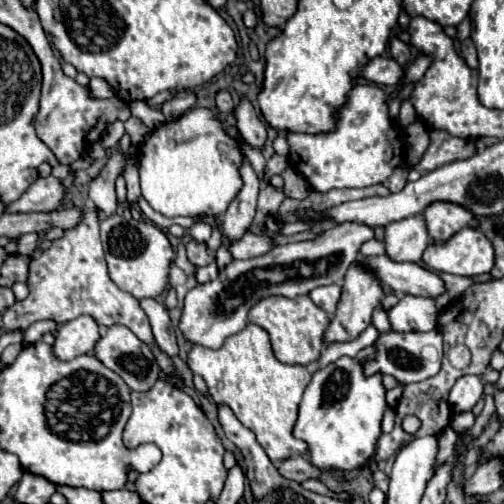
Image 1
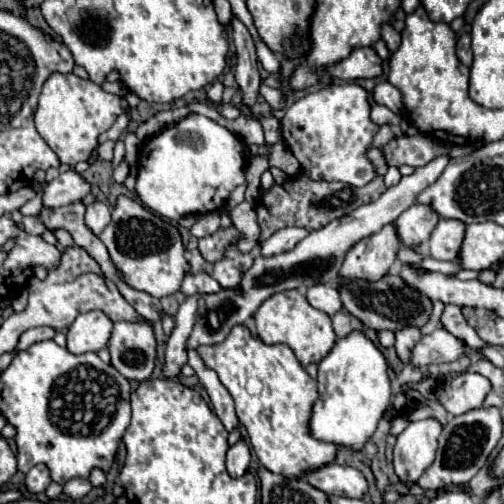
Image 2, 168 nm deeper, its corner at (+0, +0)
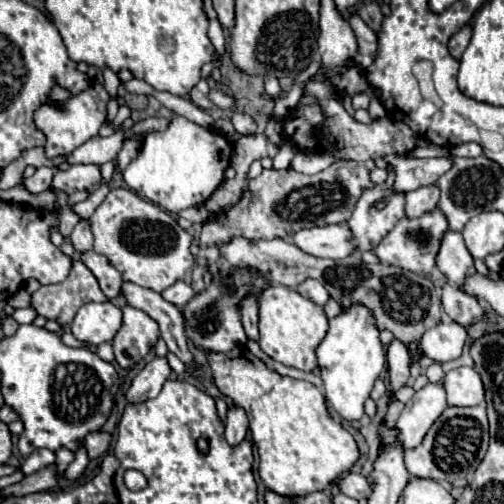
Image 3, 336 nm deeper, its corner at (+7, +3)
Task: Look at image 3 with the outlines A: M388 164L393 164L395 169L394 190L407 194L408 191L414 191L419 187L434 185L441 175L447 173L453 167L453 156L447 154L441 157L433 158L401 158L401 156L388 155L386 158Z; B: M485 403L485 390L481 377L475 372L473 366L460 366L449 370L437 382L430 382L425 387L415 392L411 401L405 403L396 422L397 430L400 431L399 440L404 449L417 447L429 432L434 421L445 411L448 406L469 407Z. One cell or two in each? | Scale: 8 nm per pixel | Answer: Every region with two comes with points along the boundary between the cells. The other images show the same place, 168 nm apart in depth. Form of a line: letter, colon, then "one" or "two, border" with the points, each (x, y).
A: one
B: two, border (444, 378), (443, 387), (445, 400), (448, 405)

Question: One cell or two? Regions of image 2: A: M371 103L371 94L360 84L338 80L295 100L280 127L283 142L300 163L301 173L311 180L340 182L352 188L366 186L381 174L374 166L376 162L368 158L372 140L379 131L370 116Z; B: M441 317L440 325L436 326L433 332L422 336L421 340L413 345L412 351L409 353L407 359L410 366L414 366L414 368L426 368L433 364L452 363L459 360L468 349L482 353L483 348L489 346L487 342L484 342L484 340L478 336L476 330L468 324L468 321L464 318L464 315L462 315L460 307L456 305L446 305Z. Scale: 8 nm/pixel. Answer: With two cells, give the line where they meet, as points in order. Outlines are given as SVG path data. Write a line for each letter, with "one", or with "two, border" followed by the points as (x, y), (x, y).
A: one
B: two, border (439, 326), (456, 335), (468, 348)

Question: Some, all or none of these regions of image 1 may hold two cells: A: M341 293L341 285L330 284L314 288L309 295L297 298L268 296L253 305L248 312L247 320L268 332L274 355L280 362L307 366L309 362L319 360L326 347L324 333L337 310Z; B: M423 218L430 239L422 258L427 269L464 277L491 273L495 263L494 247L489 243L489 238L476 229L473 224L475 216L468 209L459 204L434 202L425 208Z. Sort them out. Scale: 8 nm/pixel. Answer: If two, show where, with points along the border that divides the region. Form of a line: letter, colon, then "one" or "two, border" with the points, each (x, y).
A: two, border (309, 295), (319, 306), (330, 317)
B: two, border (472, 224), (462, 227), (443, 243), (430, 242)

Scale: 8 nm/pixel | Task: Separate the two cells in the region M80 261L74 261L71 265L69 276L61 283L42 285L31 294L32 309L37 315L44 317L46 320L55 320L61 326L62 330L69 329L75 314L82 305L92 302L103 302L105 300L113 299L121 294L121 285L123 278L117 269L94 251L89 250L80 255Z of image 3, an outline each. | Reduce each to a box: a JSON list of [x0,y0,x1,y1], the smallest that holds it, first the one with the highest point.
[[80,250,124,300],[31,261,107,329]]

